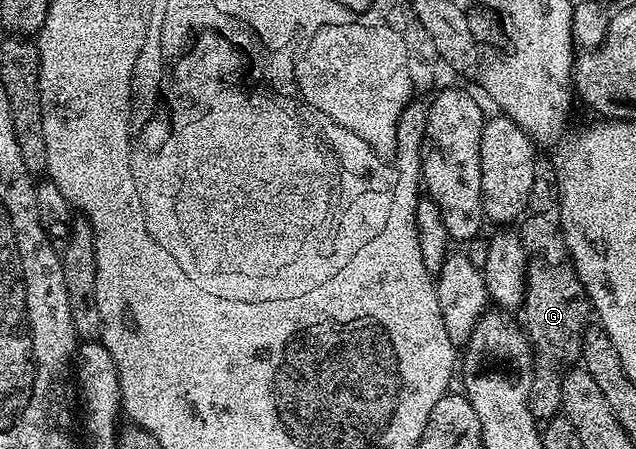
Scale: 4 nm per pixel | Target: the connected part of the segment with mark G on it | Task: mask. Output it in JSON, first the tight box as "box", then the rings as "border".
{"box":[518,214,592,420],"border":[[[535,214],[532,218],[524,217],[523,226],[518,227],[519,235],[523,237],[527,253],[527,291],[521,307],[522,321],[525,323],[525,333],[531,344],[531,391],[529,392],[529,408],[537,420],[556,417],[562,411],[561,384],[563,376],[572,364],[580,361],[583,333],[588,329],[587,317],[592,317],[591,297],[585,292],[581,280],[577,276],[574,264],[571,263],[571,253],[563,239],[558,221],[554,217],[546,218],[543,214]]]}

